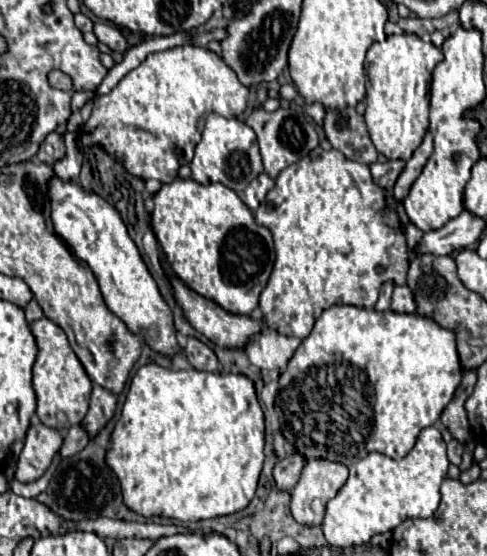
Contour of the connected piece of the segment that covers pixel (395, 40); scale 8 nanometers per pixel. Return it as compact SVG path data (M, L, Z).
M416 34L388 36L384 42L374 42L368 48L364 62L368 72L364 118L376 150L386 158L410 160L414 150L422 144L428 130L430 76L442 58L440 48L436 48L432 42L420 40Z

